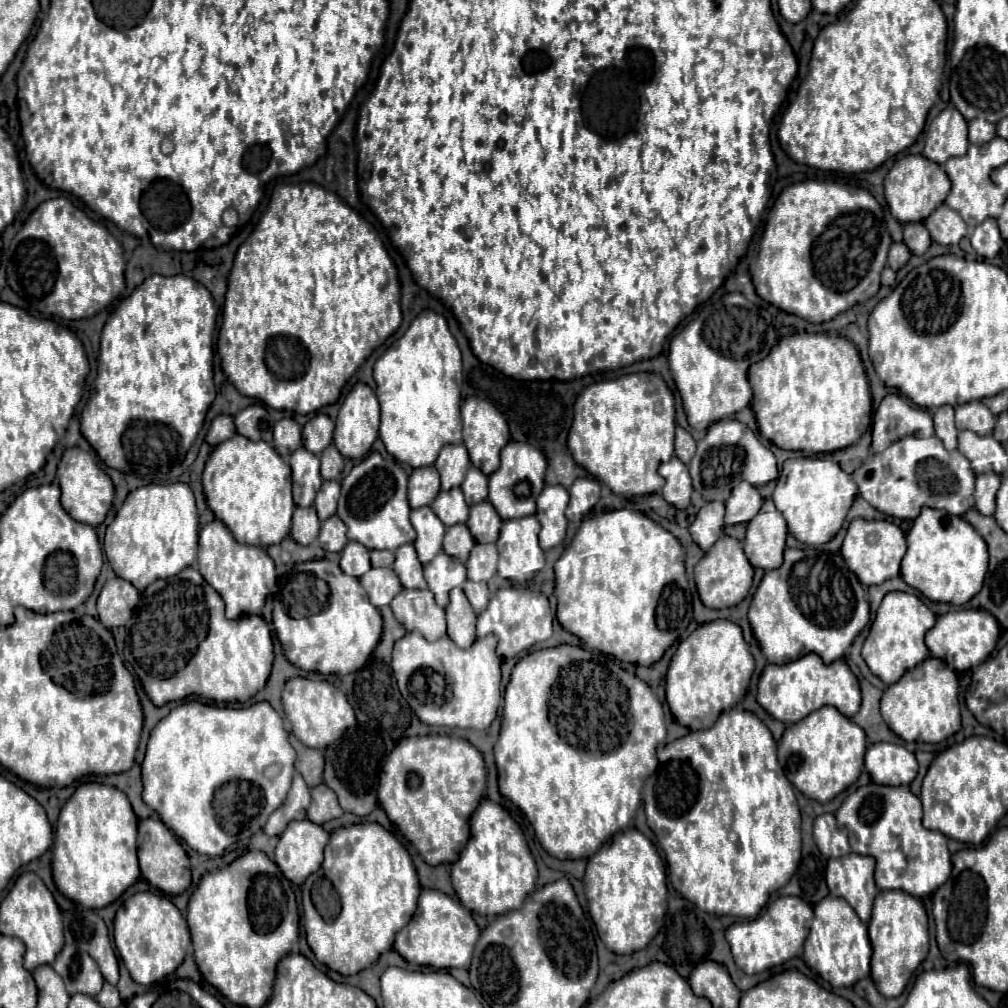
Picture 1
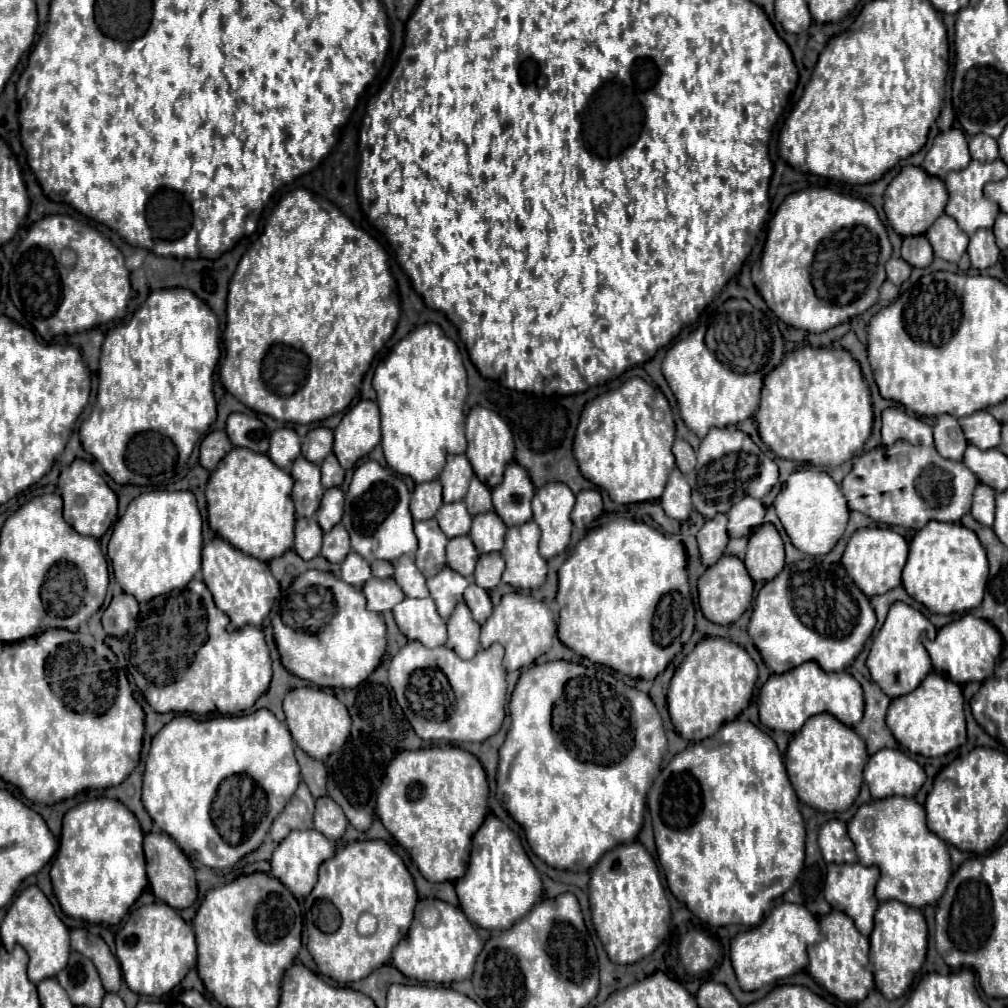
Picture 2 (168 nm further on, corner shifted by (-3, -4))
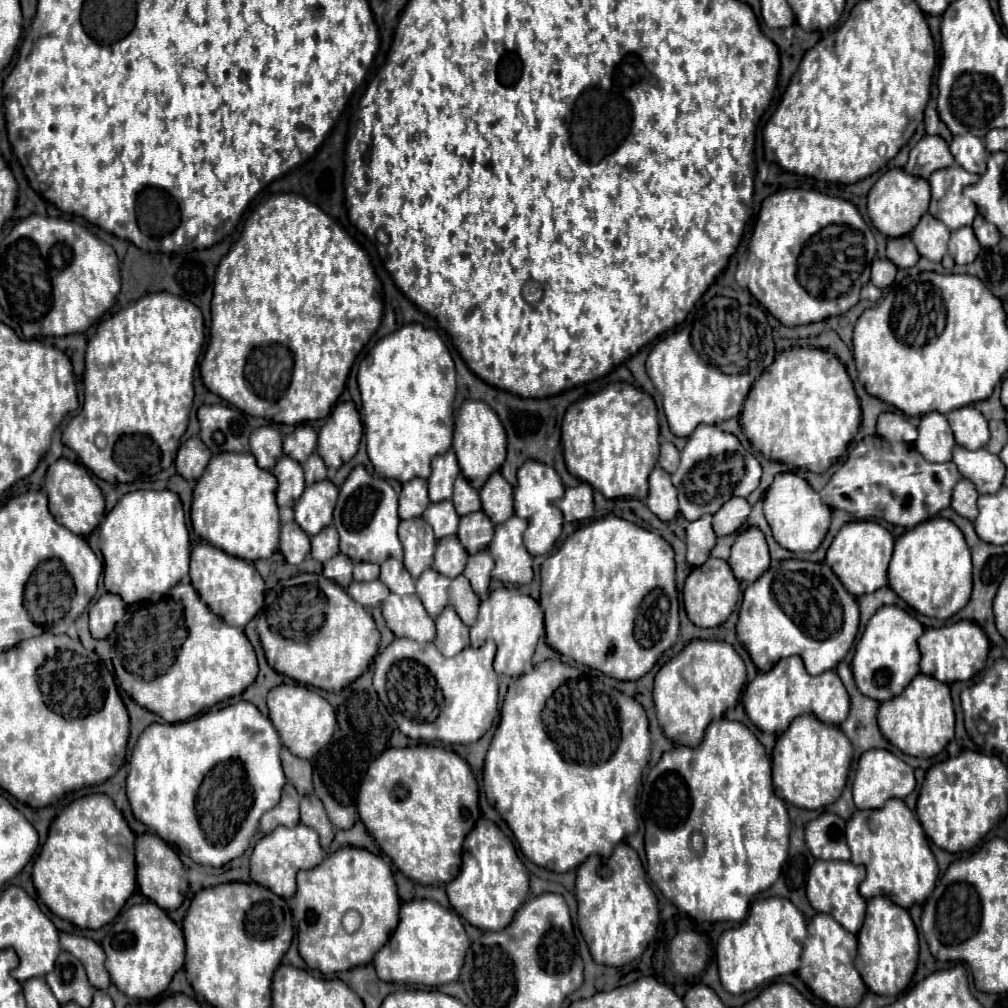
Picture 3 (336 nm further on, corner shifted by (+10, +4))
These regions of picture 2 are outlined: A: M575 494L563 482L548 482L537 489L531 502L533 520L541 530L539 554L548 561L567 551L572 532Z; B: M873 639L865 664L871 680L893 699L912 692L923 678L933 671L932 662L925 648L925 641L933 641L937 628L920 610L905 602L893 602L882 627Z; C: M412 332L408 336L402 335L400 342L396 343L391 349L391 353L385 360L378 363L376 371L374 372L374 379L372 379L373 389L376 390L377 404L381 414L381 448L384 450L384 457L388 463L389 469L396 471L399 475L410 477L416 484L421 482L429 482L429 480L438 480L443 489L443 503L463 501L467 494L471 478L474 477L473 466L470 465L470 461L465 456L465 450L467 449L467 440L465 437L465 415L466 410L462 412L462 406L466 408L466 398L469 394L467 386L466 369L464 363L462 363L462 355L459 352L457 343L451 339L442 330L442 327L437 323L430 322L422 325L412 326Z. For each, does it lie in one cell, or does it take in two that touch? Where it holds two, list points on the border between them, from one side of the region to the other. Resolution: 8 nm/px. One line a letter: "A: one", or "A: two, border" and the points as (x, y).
A: one
B: one
C: two, border (464, 454), (450, 453), (446, 457), (437, 479)

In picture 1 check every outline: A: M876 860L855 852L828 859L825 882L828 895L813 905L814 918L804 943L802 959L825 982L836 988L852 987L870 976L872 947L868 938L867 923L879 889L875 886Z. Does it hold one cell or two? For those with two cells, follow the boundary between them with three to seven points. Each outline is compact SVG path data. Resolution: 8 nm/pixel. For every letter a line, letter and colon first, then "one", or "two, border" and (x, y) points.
A: two, border (828, 894), (842, 897), (865, 925)

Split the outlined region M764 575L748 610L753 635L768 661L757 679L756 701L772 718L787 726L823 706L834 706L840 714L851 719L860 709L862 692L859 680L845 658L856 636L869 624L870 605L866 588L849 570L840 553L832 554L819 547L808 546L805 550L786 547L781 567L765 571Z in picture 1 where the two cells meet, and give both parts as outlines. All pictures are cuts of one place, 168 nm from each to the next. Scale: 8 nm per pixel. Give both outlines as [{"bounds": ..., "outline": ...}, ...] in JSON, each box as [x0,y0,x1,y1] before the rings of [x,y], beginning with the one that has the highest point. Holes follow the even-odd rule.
[{"bounds":[748,546,870,664],"outline":[[[808,546],[805,550],[786,547],[781,567],[765,571],[764,575],[752,596],[748,621],[768,663],[788,664],[810,653],[817,654],[824,664],[845,659],[856,636],[869,624],[870,605],[866,597],[866,588],[849,570],[841,554],[825,552],[819,547]]]},{"bounds":[756,653,862,726],"outline":[[[815,653],[804,654],[803,657],[798,657],[788,664],[767,663],[757,682],[759,689],[756,701],[772,718],[787,726],[803,720],[823,706],[834,706],[840,714],[851,719],[859,711],[862,702],[859,680],[846,660],[834,660],[831,664],[824,664]]]}]

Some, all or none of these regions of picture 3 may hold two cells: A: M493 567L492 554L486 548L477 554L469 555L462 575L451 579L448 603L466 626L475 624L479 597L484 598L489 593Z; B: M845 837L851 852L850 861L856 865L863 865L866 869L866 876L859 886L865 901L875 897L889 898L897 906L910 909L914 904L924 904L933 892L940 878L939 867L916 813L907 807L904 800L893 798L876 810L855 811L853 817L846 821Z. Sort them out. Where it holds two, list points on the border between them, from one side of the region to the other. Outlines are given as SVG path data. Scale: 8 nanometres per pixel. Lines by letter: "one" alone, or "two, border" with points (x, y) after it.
A: two, border (462, 575), (468, 580), (472, 591), (478, 597)
B: one

